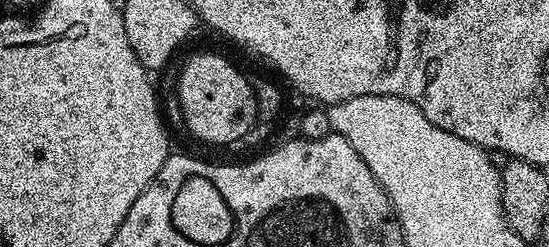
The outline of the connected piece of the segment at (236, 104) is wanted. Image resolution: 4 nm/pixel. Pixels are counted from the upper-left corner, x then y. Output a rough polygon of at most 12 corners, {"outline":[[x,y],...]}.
{"outline":[[217,53],[182,67],[184,128],[233,145],[259,121],[252,80]]}

